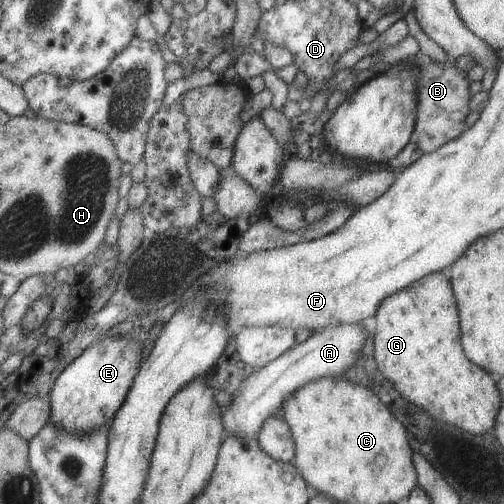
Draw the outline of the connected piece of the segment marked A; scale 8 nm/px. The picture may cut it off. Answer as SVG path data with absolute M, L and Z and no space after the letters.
M333 323L323 330L319 330L309 336L305 342L295 344L292 348L285 350L274 360L267 362L265 366L251 372L241 384L237 394L233 394L231 401L226 407L219 408L223 432L225 436L235 438L256 438L259 426L267 416L280 413L281 402L287 394L295 393L303 384L319 378L339 378L349 374L353 366L355 354L359 352L363 340L364 328L360 323Z

